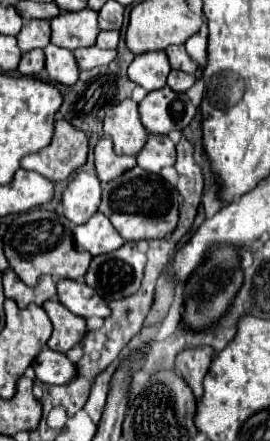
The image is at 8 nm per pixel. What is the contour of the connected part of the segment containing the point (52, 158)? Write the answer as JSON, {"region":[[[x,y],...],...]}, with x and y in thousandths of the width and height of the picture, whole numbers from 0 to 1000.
{"region":[[[241,270],[204,274],[204,306],[181,333],[144,347],[100,351],[78,379],[100,388],[137,388],[196,415],[241,410],[270,388],[285,388],[322,365],[330,320],[315,302],[270,293]]]}

